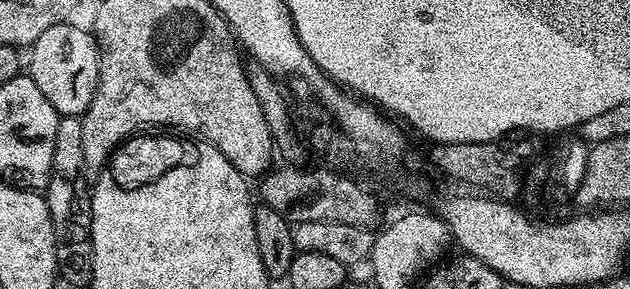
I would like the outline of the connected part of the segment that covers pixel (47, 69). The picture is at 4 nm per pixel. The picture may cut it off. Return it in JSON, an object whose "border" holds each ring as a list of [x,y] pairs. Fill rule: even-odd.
{"border":[[[74,21],[52,25],[52,29],[40,33],[33,47],[29,48],[28,74],[32,81],[36,81],[40,93],[48,97],[59,116],[81,117],[86,114],[98,84],[98,43],[87,28],[85,31],[77,27]]]}

